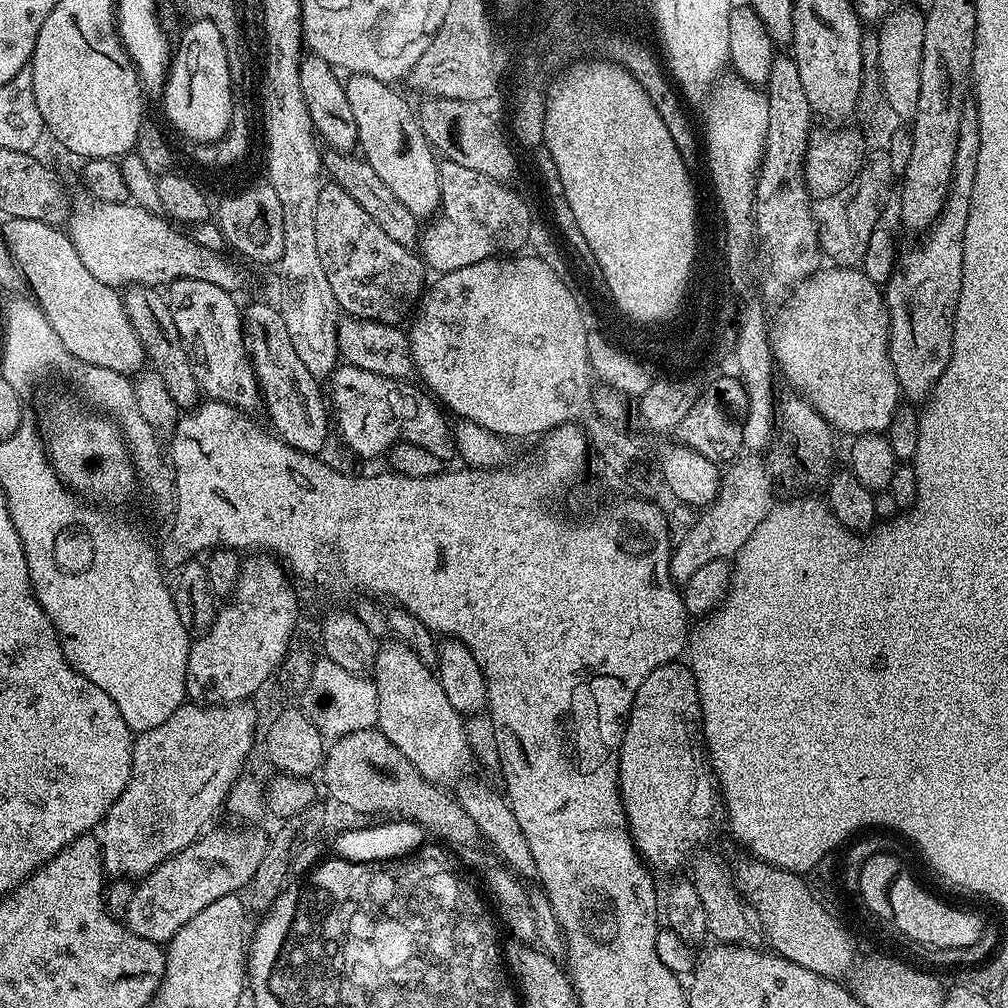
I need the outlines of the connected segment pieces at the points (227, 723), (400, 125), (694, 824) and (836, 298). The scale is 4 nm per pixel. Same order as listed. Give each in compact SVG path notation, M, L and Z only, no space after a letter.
M249 701L220 705L199 705L195 702L185 702L161 726L139 733L133 739L130 782L127 784L127 789L115 800L114 806L107 812L100 826L103 864L107 875L114 878L142 878L151 873L162 862L192 844L211 825L210 820L215 816L218 808L221 809L225 805L229 790L233 788L247 769L245 766L254 746L258 724L256 710L251 704Z
M361 72L347 77L344 89L358 126L358 148L363 159L374 166L378 178L390 186L390 191L406 205L410 214L430 218L440 209L438 156L429 144L414 108L404 101L402 93L392 88L395 87L389 81L370 78Z
M673 662L658 666L658 670L650 673L646 682L642 682L624 726L618 774L620 797L628 819L628 828L632 832L632 841L649 869L659 873L672 872L683 864L685 867L686 861L697 849L711 845L708 843L715 838L720 820L722 824L725 819L726 809L708 759L708 750L704 746L704 723L700 713L698 686L687 663Z
M821 267L787 293L784 309L770 324L772 359L779 375L781 372L837 433L852 432L853 437L863 432L887 433L902 393L888 353L888 308L884 305L884 293L881 285L870 282L859 267L837 267Z

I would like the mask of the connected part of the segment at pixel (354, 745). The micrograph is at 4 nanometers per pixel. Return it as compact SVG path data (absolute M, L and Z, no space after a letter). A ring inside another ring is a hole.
M376 728L358 730L333 739L324 753L323 776L325 790L352 812L361 812L364 816L397 812L397 817L415 821L432 832L440 832L439 839L448 846L457 844L460 848L472 848L481 843L477 823L470 819L466 810L462 810L455 795L416 772L410 759Z

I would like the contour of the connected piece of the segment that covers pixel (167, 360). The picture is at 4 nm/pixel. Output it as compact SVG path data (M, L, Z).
M133 284L123 293L126 318L130 318L130 326L134 326L134 334L144 347L147 363L152 364L154 371L160 375L168 396L180 407L180 410L192 410L201 403L200 383L194 374L194 366L190 362L190 354L182 342L182 334L178 334L178 326L174 326L174 318L170 314L170 306L163 295L160 296L155 287L146 284Z

